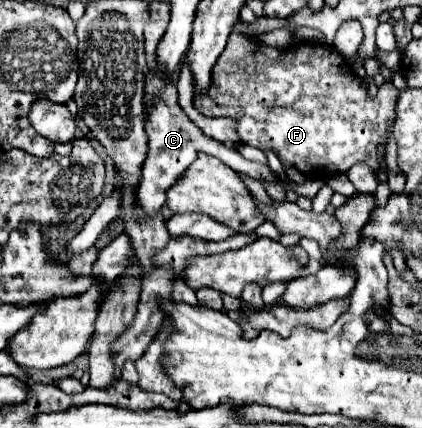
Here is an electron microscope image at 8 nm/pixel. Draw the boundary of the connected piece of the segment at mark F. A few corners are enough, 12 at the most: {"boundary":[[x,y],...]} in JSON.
{"boundary":[[231,33],[207,117],[307,177],[375,175],[399,89]]}

